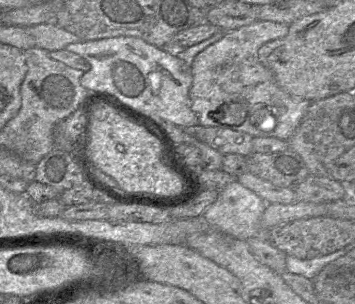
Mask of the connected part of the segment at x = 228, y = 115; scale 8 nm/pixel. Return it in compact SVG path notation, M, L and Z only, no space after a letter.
M256 20L225 32L219 41L195 56L190 66L192 85L189 97L199 125L228 128L256 138L289 140L311 102L283 91L272 72L258 59L262 45L284 38L288 31L289 25Z

